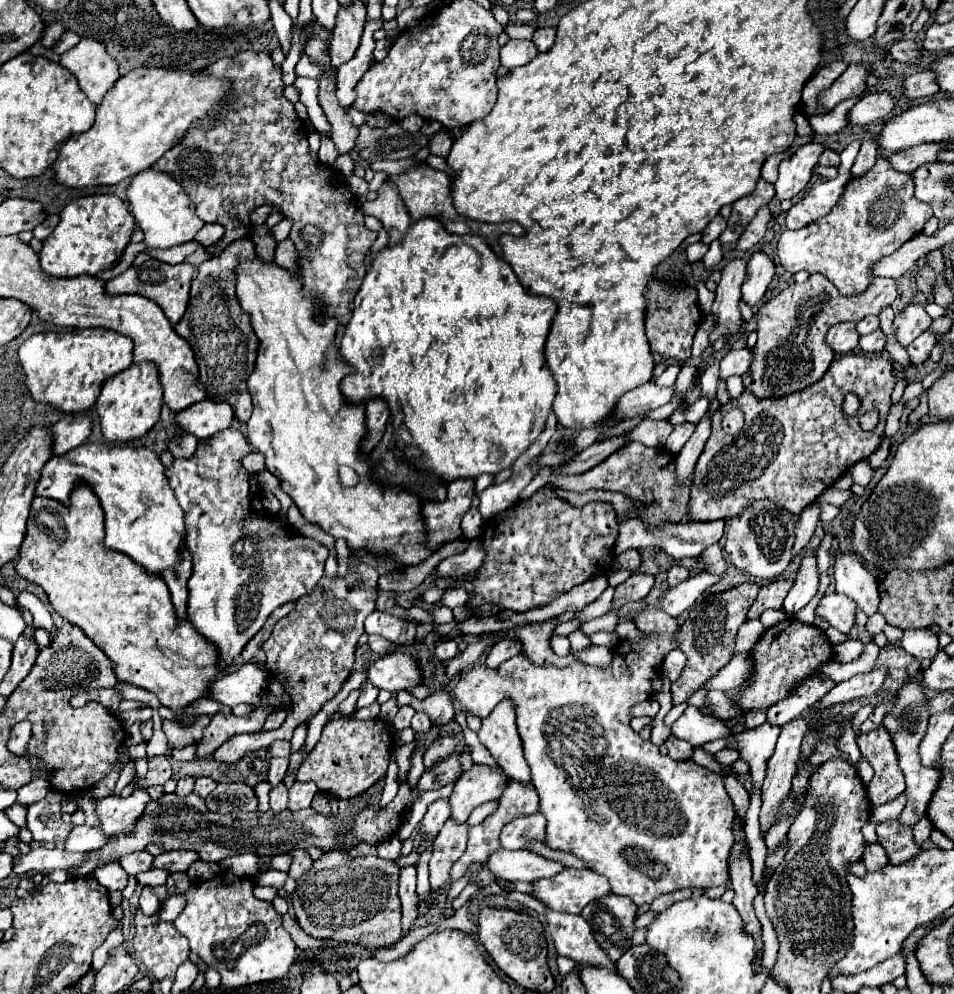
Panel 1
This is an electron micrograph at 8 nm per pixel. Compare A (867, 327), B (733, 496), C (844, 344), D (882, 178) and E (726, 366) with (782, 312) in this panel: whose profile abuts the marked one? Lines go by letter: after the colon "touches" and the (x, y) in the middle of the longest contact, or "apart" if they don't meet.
A: touches (867, 315)
B: touches (795, 391)
C: touches (828, 330)
D: touches (838, 289)
E: touches (750, 364)

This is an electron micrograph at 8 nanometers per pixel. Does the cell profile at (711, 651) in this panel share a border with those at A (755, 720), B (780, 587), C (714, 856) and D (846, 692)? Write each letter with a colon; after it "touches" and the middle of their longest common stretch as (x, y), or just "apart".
A: apart
B: touches (752, 603)
C: touches (675, 634)
D: apart

